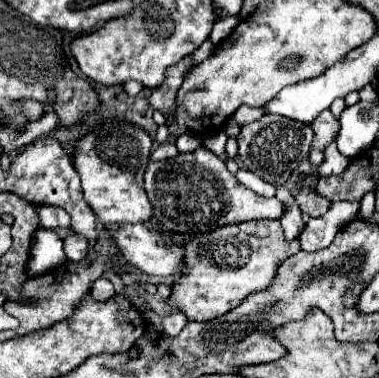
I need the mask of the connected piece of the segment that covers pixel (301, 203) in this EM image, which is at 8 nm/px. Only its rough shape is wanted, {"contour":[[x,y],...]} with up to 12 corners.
{"contour":[[301,188],[295,196],[299,210],[311,218],[329,210],[329,200],[315,188]]}

